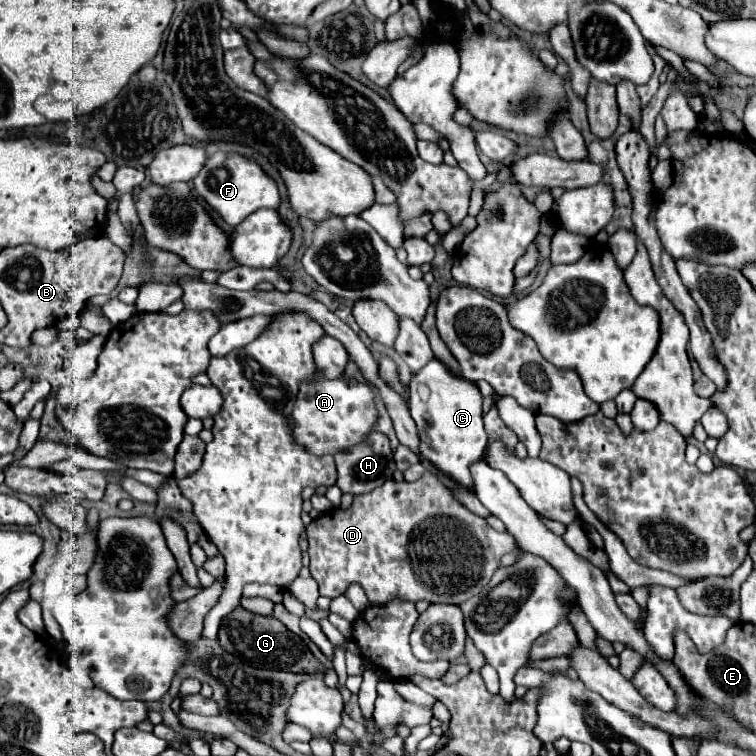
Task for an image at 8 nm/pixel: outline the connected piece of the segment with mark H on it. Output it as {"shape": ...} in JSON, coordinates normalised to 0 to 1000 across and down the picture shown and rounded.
{"shape":[[[493,570],[480,589],[472,589],[462,599],[446,599],[446,642],[454,652],[488,652],[520,631],[522,607],[515,578]]]}

